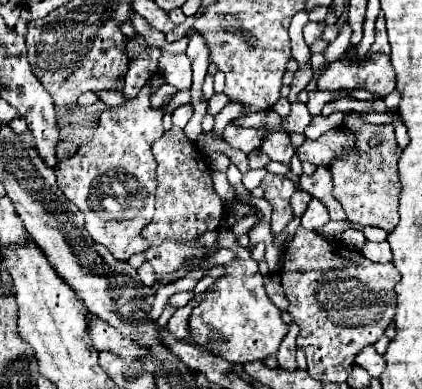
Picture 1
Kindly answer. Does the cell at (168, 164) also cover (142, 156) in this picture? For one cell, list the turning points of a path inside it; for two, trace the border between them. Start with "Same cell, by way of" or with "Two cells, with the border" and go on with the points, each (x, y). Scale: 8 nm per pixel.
Two cells, with the border (154, 217), (154, 205), (156, 202), (155, 192), (157, 187), (156, 169), (158, 164), (155, 160), (152, 151), (152, 145), (164, 134), (164, 131)

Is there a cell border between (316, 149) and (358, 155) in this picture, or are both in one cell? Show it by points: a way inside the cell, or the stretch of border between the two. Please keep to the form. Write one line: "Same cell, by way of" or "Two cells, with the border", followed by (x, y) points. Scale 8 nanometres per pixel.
Two cells, with the border (328, 166), (334, 160), (334, 157), (342, 155), (345, 150), (351, 149), (354, 146), (354, 134), (342, 127)

